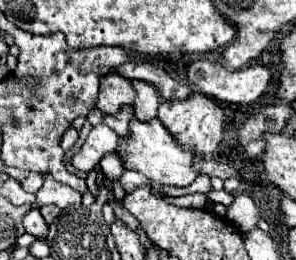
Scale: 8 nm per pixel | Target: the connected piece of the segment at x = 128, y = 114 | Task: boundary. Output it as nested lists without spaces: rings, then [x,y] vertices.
[[[123,108],[119,114],[115,114],[115,116],[105,116],[105,124],[111,128],[111,130],[115,130],[121,138],[129,138],[129,134],[131,134],[131,128],[129,128],[129,124],[131,124],[131,120],[135,118],[135,114],[133,114],[133,108]]]

